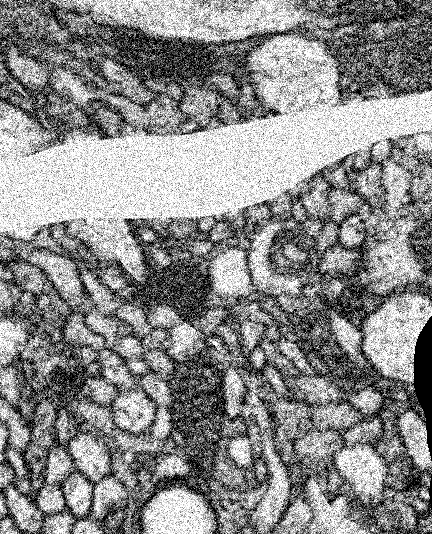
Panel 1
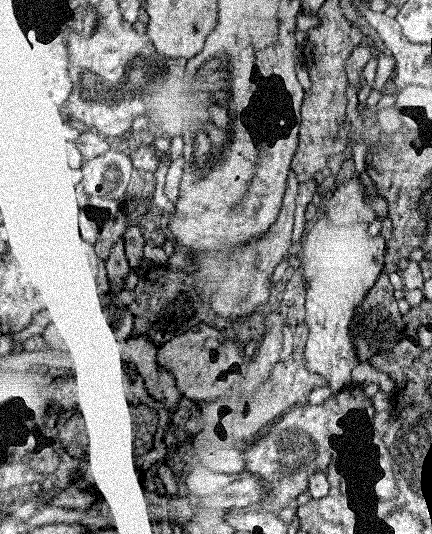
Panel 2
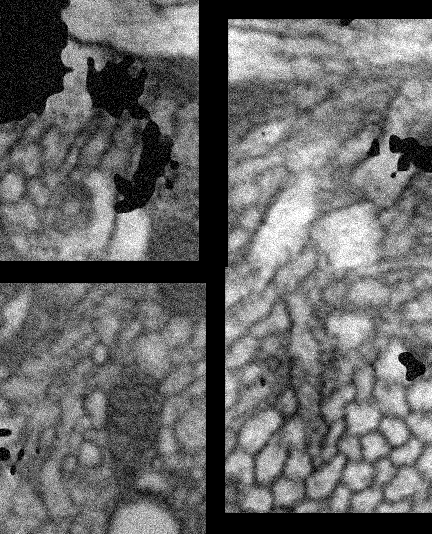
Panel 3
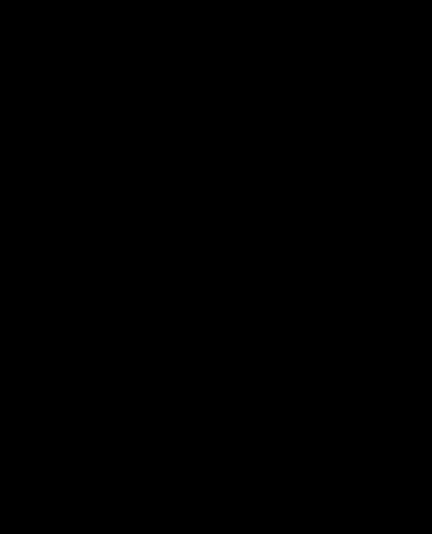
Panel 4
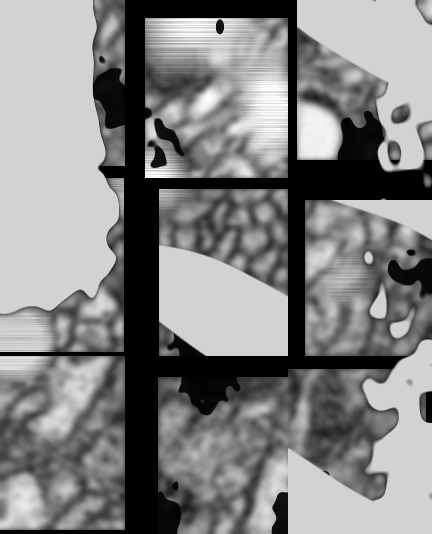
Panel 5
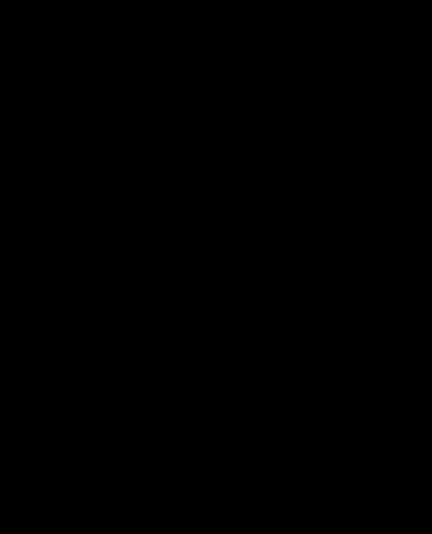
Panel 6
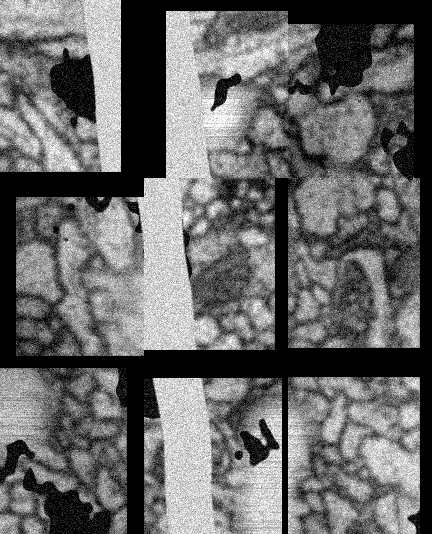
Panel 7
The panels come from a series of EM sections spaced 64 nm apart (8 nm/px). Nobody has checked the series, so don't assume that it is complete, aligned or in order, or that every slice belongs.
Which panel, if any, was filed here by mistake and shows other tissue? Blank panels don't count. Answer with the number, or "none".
2

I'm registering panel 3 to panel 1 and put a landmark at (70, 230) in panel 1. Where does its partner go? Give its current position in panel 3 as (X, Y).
(296, 256)

